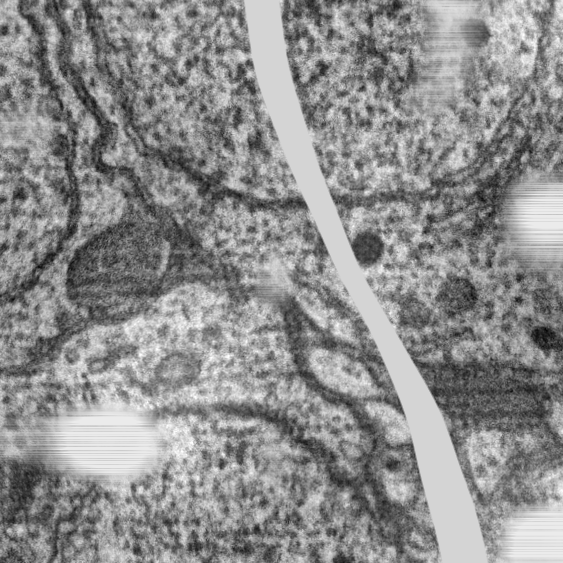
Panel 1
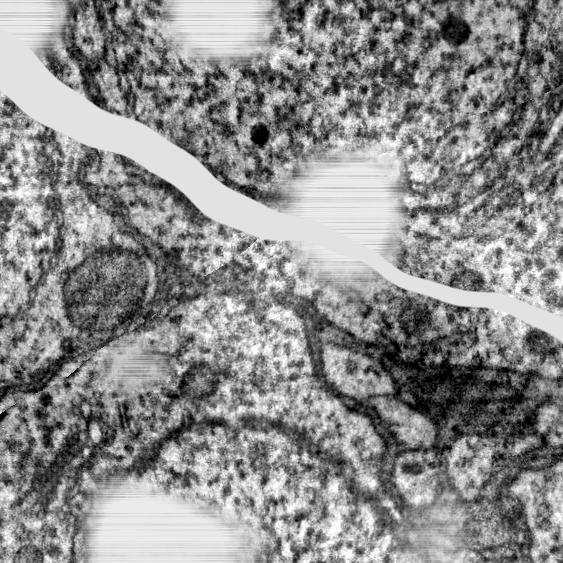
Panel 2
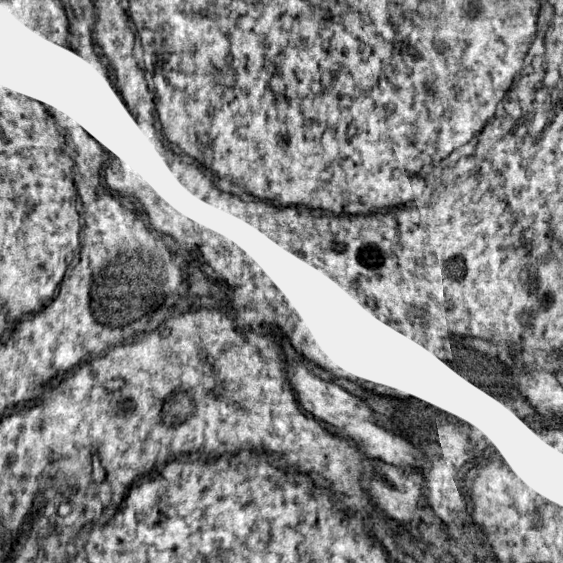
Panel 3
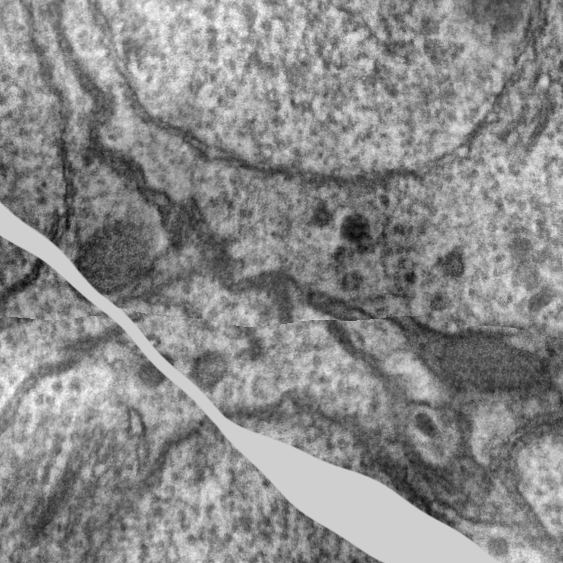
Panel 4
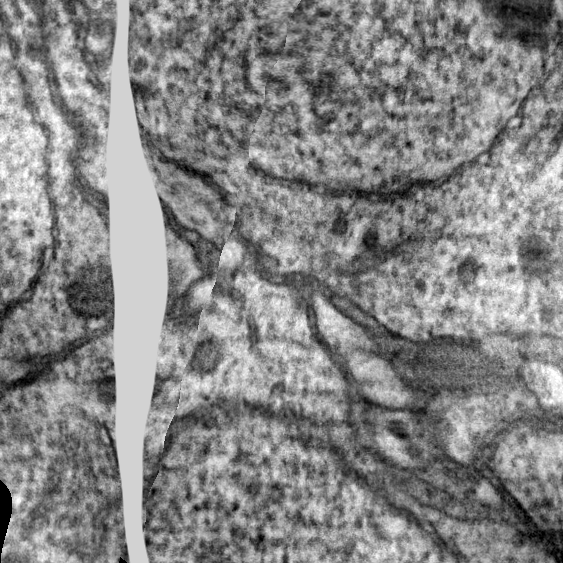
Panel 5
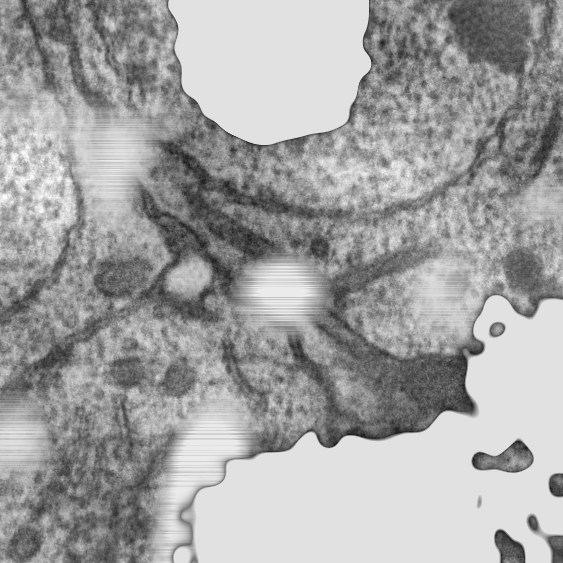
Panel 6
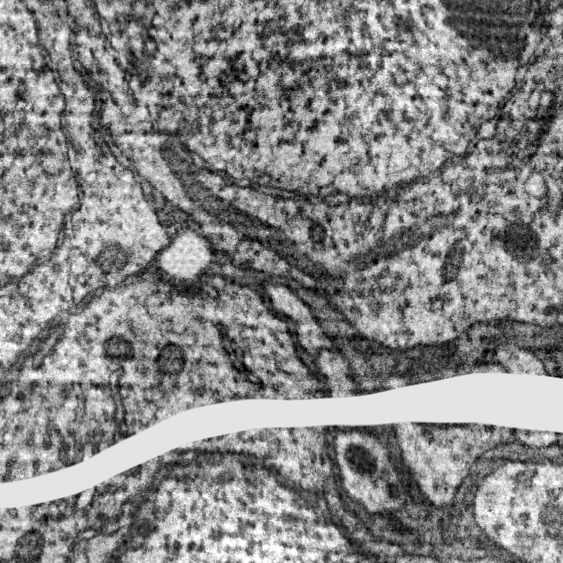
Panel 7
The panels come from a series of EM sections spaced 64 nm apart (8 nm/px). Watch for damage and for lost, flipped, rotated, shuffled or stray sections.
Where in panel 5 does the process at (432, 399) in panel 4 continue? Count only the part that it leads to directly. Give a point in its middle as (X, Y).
(378, 383)

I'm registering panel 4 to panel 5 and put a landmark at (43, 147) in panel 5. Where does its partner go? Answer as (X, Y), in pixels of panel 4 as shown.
(57, 113)

